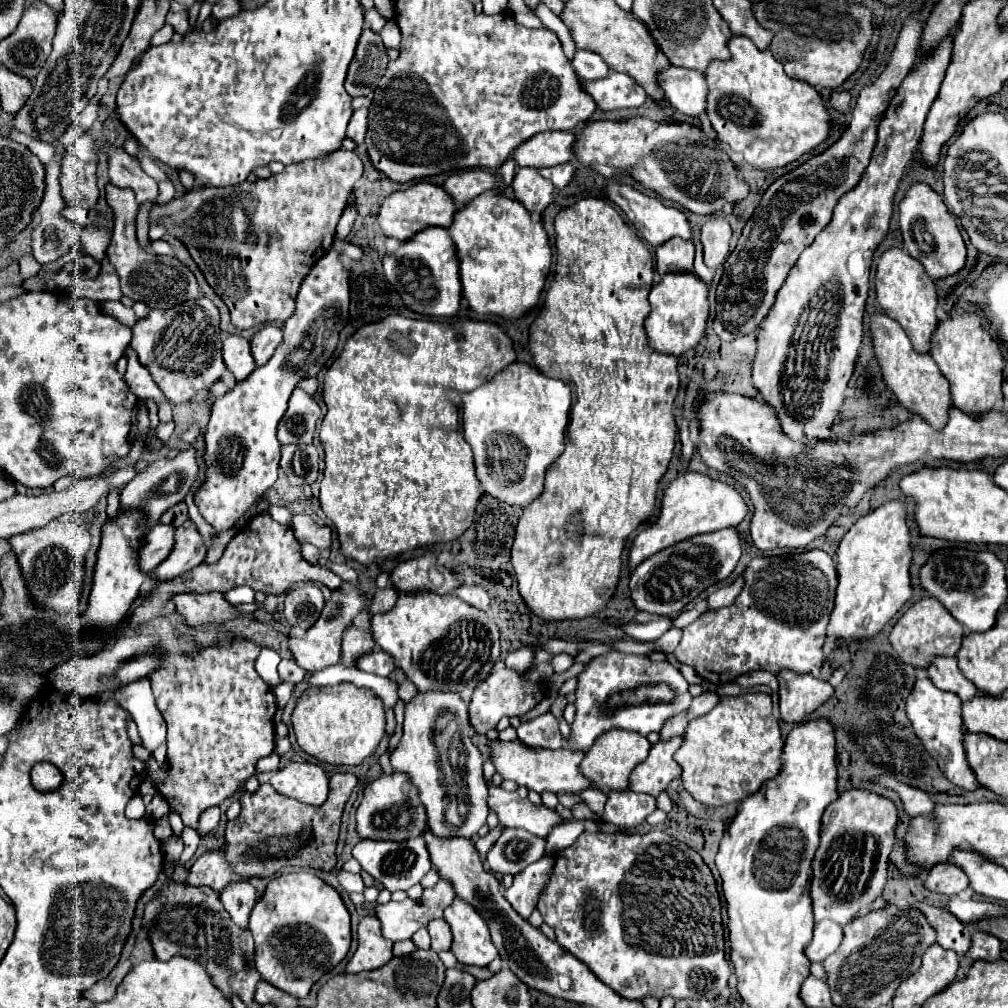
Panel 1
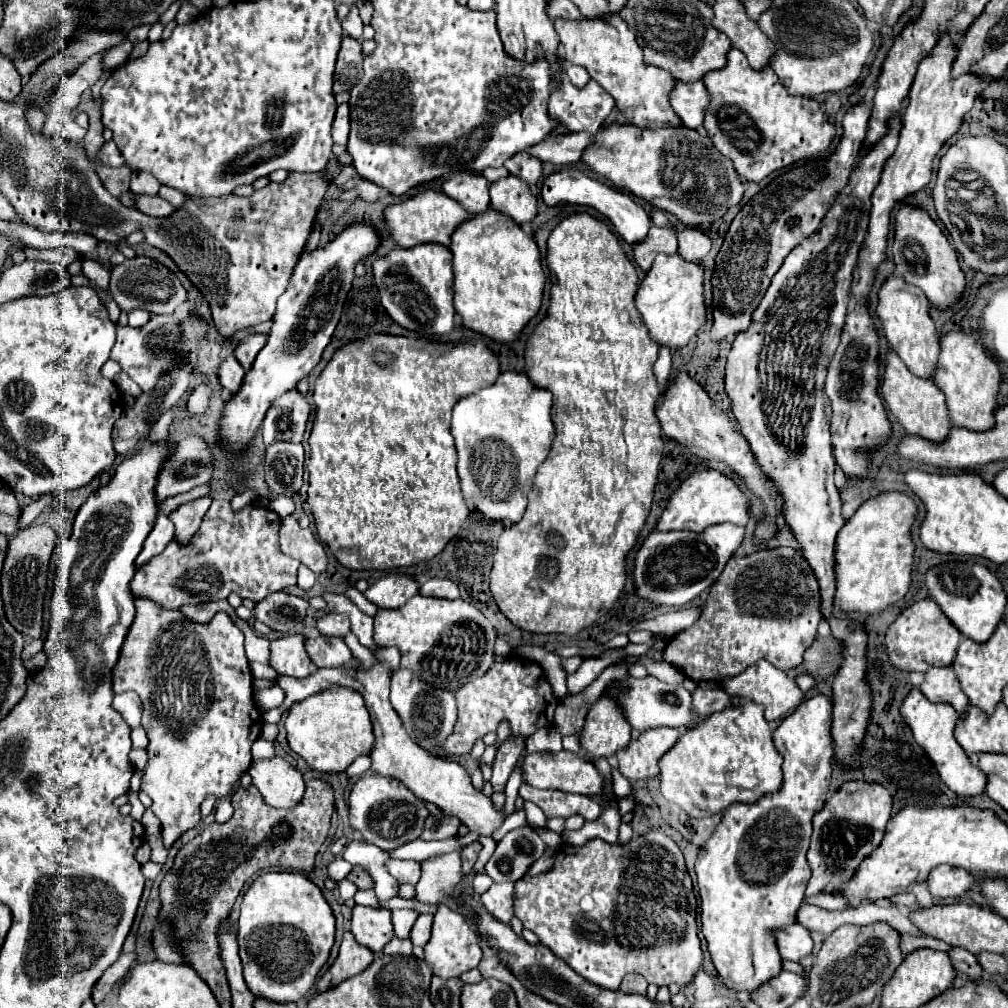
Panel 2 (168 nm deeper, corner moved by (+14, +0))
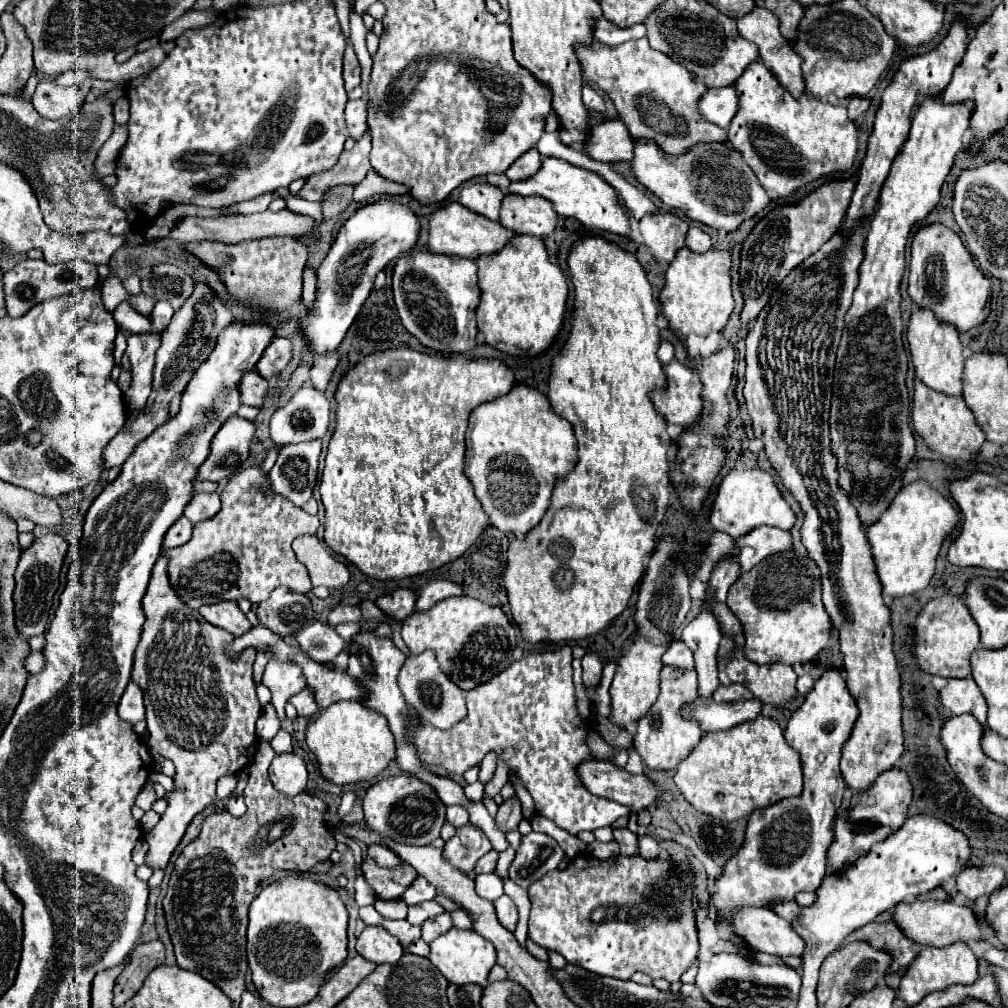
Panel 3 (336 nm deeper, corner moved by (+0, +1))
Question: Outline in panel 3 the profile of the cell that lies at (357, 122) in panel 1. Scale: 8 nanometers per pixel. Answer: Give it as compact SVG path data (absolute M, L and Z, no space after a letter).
M349 100L345 108L345 122L349 136L359 140L367 132L367 104L365 100Z

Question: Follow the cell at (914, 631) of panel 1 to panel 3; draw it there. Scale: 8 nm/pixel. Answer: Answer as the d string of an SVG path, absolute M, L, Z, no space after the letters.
M941 596L929 600L917 614L913 654L923 672L943 678L967 678L971 674L969 656L975 648L979 648L979 628L961 598Z

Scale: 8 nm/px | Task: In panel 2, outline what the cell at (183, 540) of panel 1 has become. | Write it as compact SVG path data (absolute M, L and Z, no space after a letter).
M201 497L189 503L179 505L175 511L169 513L169 519L175 523L175 539L185 545L197 533L207 509L211 505L211 497Z

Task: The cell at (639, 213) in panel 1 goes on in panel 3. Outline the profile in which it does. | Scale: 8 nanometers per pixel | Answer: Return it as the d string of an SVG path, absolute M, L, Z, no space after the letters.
M543 158L543 164L539 172L531 180L513 182L509 192L521 194L521 196L543 196L553 202L553 208L561 216L573 216L577 218L585 228L591 230L609 230L619 236L627 236L631 230L631 212L629 208L619 200L617 190L605 182L603 176L583 170L579 166L573 166L559 158Z

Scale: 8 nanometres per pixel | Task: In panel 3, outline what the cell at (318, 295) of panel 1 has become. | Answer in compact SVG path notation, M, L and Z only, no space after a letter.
M381 200L359 208L339 230L329 254L317 268L317 292L315 302L303 310L299 318L299 332L303 336L305 348L315 356L333 352L345 332L359 314L363 302L373 290L373 280L379 270L383 270L391 260L411 250L419 236L417 216L395 202Z

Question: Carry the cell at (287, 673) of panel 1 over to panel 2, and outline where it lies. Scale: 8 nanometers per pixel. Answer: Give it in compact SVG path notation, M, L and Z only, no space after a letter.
M353 657L353 661L349 661L349 665L341 665L341 667L335 667L335 669L315 669L305 679L279 677L277 685L285 691L285 701L283 701L281 707L266 711L263 714L263 720L277 724L283 713L287 713L291 709L293 703L299 703L299 701L303 701L303 699L307 699L315 693L321 693L321 691L333 687L333 685L355 689L365 699L365 707L371 713L373 731L375 731L375 737L377 737L373 753L371 753L371 771L375 771L379 775L389 775L393 779L399 779L419 799L423 799L427 803L433 803L435 807L439 807L447 815L453 815L453 817L461 819L461 823L465 823L471 831L479 831L481 835L491 835L503 823L503 819L505 819L503 811L493 809L491 799L485 797L481 791L475 791L475 787L471 785L471 777L467 775L467 771L459 763L429 755L425 749L421 749L409 737L409 733L405 731L397 711L389 703L389 679L391 679L391 669L389 669L387 663L375 661L371 667L363 667L355 657Z

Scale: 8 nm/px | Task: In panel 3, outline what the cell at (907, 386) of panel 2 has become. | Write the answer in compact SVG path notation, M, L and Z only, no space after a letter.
M917 378L913 382L911 418L913 418L915 430L927 442L927 446L951 460L967 460L967 458L975 456L985 442L985 436L983 436L981 428L977 426L973 412L967 408L963 396L947 396L943 392L937 392L937 390L925 386Z

